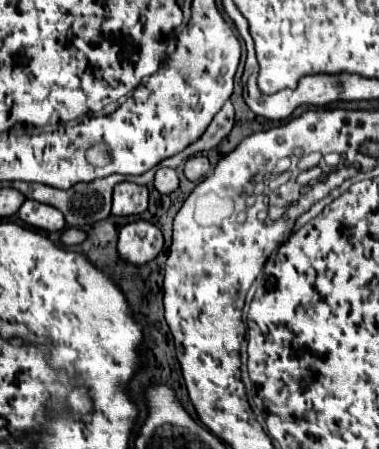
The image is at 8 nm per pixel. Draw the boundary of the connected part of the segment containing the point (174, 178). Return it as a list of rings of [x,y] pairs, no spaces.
[[[160,168],[154,178],[154,186],[160,194],[172,194],[178,188],[178,174],[174,168]]]

